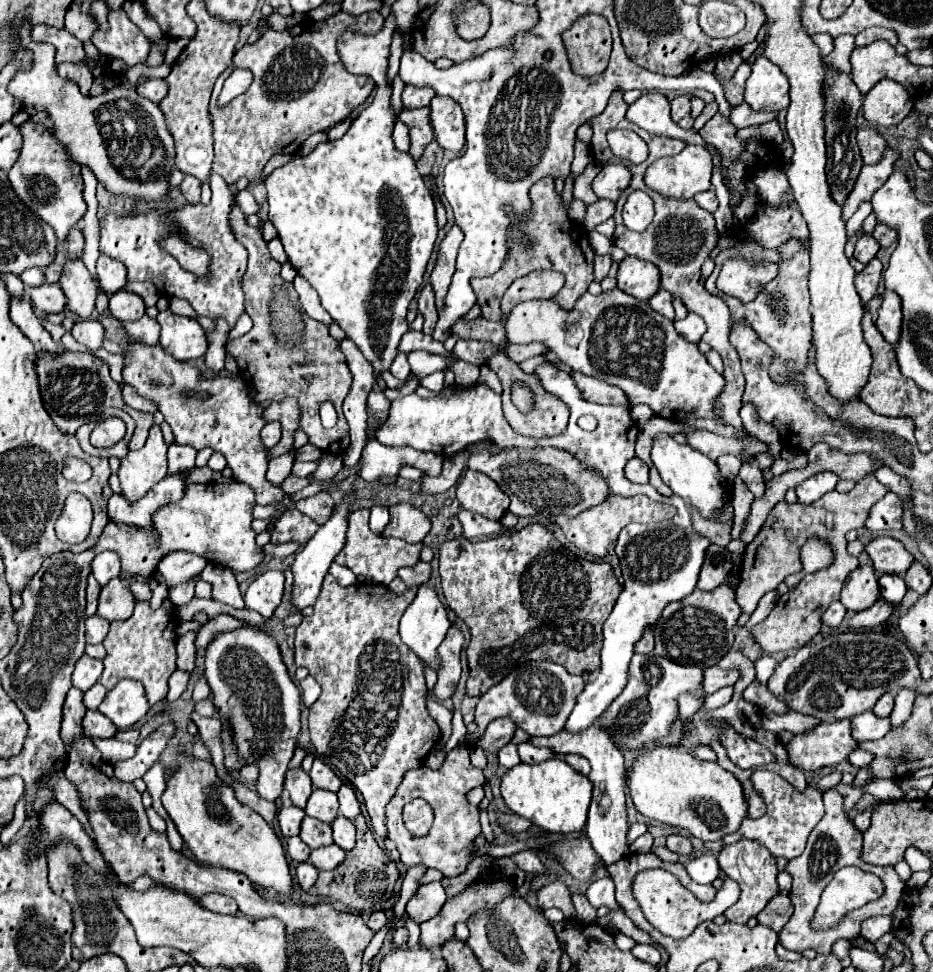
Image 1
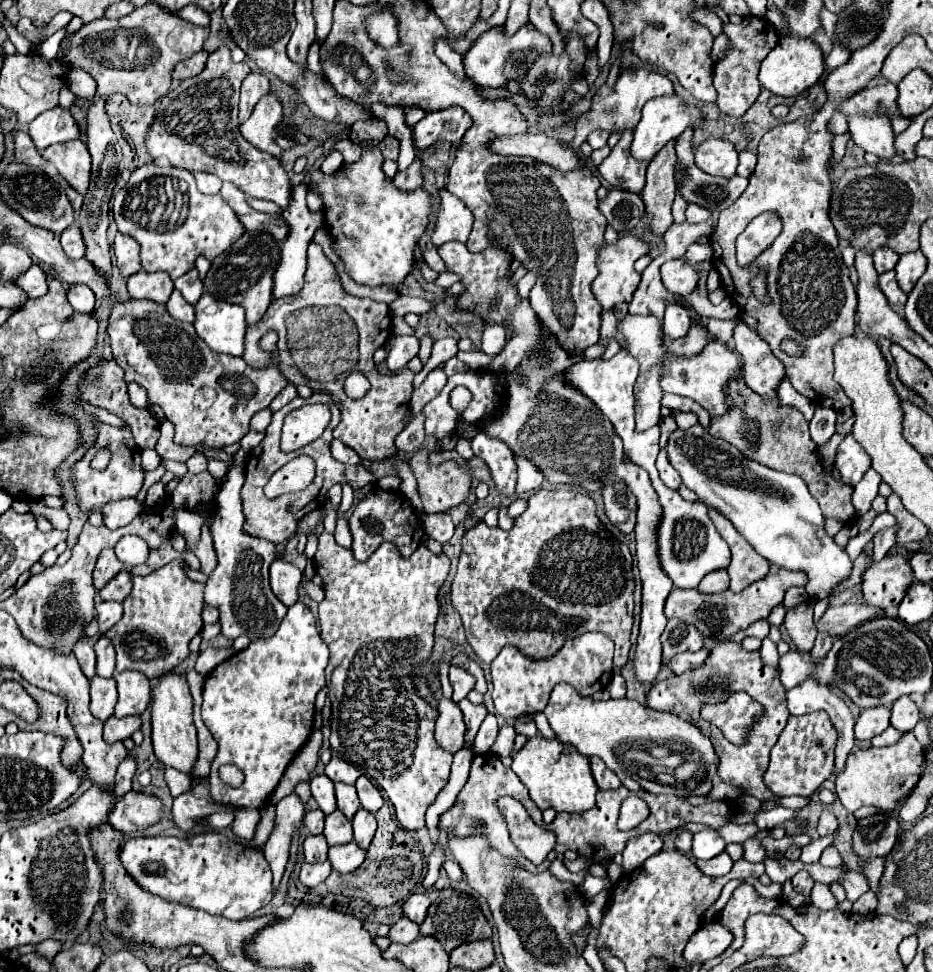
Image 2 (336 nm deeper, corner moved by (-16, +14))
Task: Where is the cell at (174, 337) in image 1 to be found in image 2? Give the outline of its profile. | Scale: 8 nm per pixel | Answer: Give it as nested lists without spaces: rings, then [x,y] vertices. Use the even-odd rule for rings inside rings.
[[[202,294],[194,306],[196,334],[210,346],[210,350],[240,356],[244,352],[244,308],[214,300]]]

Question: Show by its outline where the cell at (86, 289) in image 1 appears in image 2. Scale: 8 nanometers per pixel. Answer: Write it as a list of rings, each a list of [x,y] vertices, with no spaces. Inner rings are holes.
[[[74,224],[74,226],[70,226],[68,230],[64,230],[60,242],[62,242],[64,252],[66,252],[70,258],[74,258],[74,260],[84,258],[86,244],[84,244],[84,238],[82,238],[82,230],[80,230],[80,226]]]

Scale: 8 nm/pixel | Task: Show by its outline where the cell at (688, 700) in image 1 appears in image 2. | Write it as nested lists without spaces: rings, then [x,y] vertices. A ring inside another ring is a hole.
[[[702,648],[702,650],[698,650],[698,652],[676,654],[676,658],[672,658],[670,668],[674,670],[674,674],[684,674],[686,670],[694,670],[694,668],[702,666],[708,656],[710,656],[710,652],[708,652],[706,648]]]

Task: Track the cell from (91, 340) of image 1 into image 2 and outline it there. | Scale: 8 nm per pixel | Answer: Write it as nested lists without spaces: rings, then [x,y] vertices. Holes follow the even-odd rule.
[[[74,286],[68,290],[68,302],[82,314],[94,312],[94,292],[88,286]]]

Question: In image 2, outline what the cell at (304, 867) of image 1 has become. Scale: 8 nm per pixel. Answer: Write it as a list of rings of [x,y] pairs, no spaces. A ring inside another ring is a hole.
[[[304,862],[302,864],[302,872],[300,872],[300,882],[306,886],[306,888],[316,888],[318,884],[322,884],[332,872],[332,866],[330,862],[320,862],[320,864],[308,864]]]

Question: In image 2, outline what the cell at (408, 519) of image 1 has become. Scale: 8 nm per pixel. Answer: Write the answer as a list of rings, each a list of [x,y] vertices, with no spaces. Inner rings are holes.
[[[420,450],[410,458],[410,470],[418,480],[418,494],[426,514],[450,510],[468,498],[470,476],[452,460],[432,466],[428,452]]]

